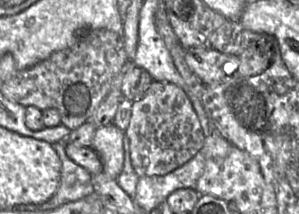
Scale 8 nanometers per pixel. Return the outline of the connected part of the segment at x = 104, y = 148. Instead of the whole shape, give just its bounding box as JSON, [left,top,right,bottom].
[90,123,125,180]

